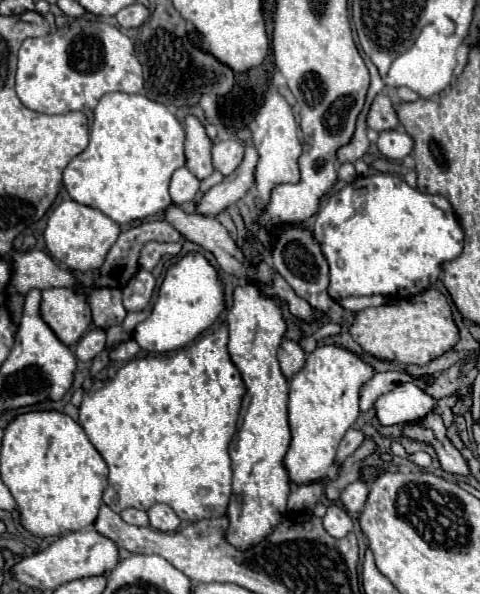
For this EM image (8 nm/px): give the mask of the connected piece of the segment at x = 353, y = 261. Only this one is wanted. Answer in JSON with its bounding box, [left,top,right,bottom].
[313,173,463,300]

